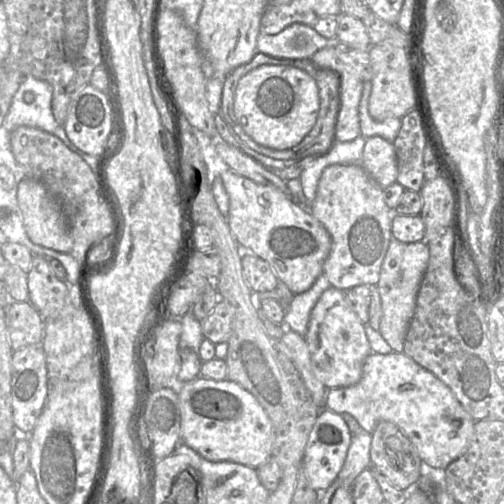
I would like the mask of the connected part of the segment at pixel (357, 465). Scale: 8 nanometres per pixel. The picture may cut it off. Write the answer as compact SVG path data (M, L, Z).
M349 413L340 415L352 433L352 440L342 469L338 474L338 479L341 479L342 483L347 486L352 486L355 478L371 465L370 446L372 434L365 431Z

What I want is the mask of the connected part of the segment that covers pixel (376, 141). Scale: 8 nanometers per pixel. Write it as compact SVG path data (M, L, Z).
M380 136L365 139L362 152L362 166L382 188L397 182L397 155L393 142Z

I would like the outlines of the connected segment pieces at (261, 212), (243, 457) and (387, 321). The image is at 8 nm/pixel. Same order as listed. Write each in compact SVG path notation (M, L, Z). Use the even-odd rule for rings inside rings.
M231 170L221 172L220 177L229 196L227 223L241 248L268 262L277 278L285 283L293 294L309 290L323 273L323 264L331 249L331 238L325 227L308 209L302 208L293 200L289 192L283 193L275 187L256 183Z
M200 376L190 382L181 382L178 395L181 440L205 459L235 462L257 469L272 457L272 422L258 400L238 383Z
M392 236L383 260L377 289L382 304L379 333L394 352L403 352L409 324L416 310L416 298L428 266L430 252L425 241L403 243Z

